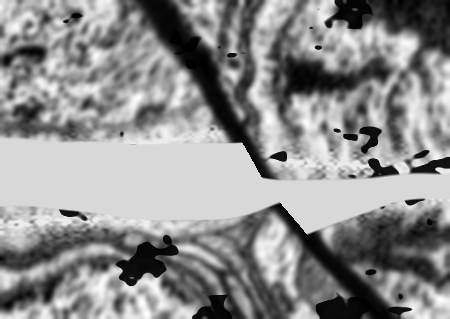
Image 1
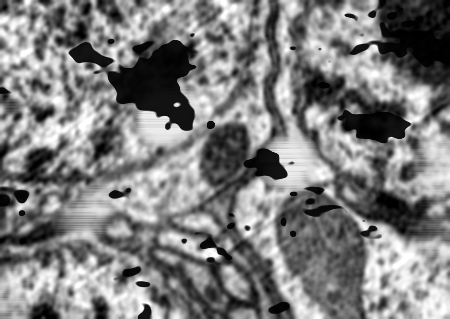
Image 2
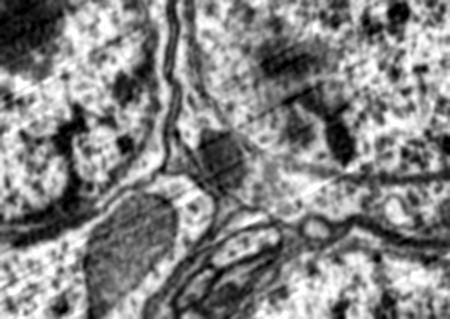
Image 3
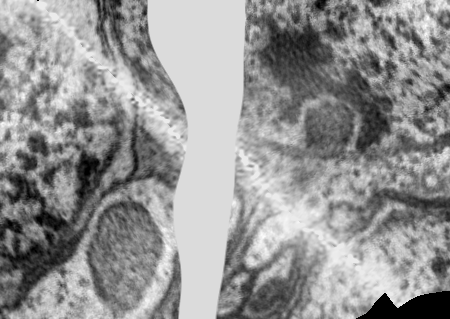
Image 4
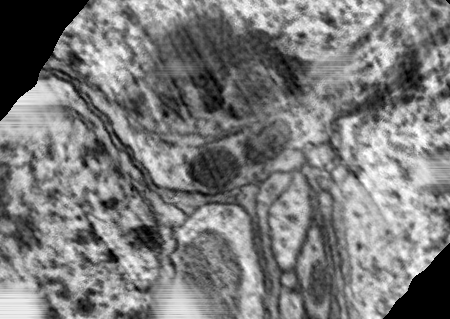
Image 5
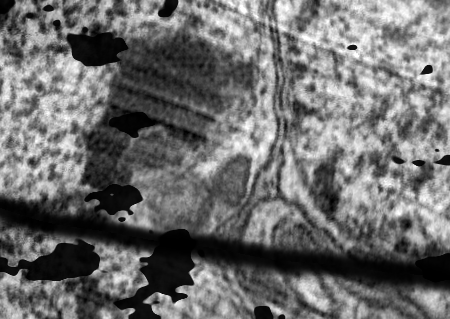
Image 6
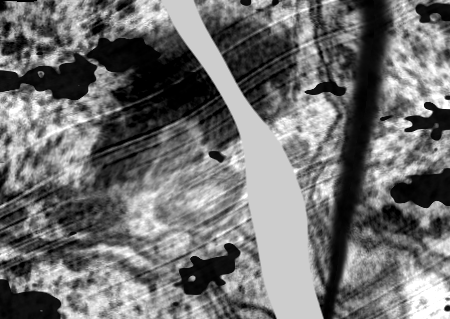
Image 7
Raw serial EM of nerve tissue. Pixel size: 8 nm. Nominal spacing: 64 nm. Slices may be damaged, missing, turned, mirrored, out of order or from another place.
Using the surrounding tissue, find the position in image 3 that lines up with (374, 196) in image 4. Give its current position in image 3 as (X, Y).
(339, 217)

